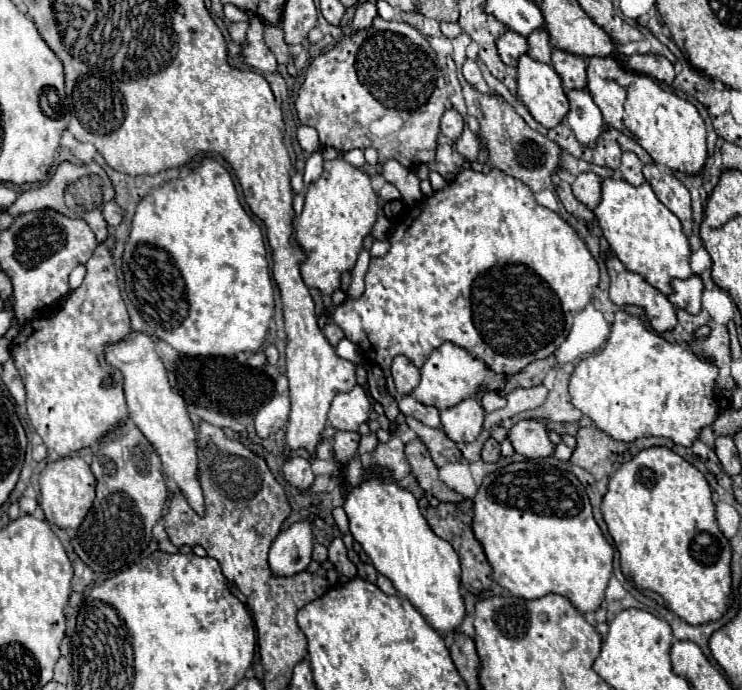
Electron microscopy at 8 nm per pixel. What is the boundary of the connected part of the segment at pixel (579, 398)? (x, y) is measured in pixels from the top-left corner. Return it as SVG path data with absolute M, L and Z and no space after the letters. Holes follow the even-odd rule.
M618 311L604 349L576 365L570 377L570 395L576 409L618 441L654 435L692 447L700 431L718 417L716 377L714 359L692 353L688 343L670 343L646 329L638 317ZM682 359L688 359L684 367Z

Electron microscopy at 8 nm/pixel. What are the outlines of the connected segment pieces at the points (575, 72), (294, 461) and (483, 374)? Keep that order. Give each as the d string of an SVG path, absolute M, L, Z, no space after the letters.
M554 49L552 63L554 63L554 69L558 71L558 75L562 77L566 91L586 89L588 77L586 77L586 61L582 57Z
M292 455L284 467L282 467L282 473L284 473L284 479L294 485L296 489L300 491L308 491L314 483L314 473L310 469L310 461L308 459L302 459L298 455Z
M442 343L438 349L432 351L428 361L420 369L420 375L422 375L420 383L412 395L424 405L432 405L436 409L448 409L464 401L466 397L482 393L486 389L486 377L490 375L490 367L482 359L472 357L466 349L454 343Z

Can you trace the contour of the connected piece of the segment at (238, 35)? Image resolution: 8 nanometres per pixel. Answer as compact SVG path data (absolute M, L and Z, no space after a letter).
M240 21L240 23L232 23L230 27L228 27L228 33L230 33L230 37L232 37L232 41L234 43L242 43L244 39L246 39L246 23L244 21Z

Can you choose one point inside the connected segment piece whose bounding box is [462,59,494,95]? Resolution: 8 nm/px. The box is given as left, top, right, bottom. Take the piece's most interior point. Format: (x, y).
(471, 72)

